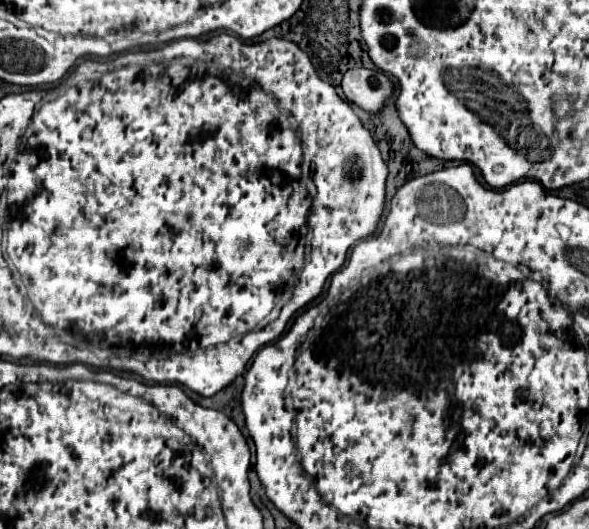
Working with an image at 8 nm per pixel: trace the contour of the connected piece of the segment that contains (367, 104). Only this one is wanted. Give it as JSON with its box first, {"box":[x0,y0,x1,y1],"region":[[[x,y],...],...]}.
{"box":[342,69,396,113],"region":[[[350,69],[342,79],[342,91],[346,99],[356,103],[366,113],[382,113],[386,101],[394,95],[396,87],[390,77],[376,69]]]}

